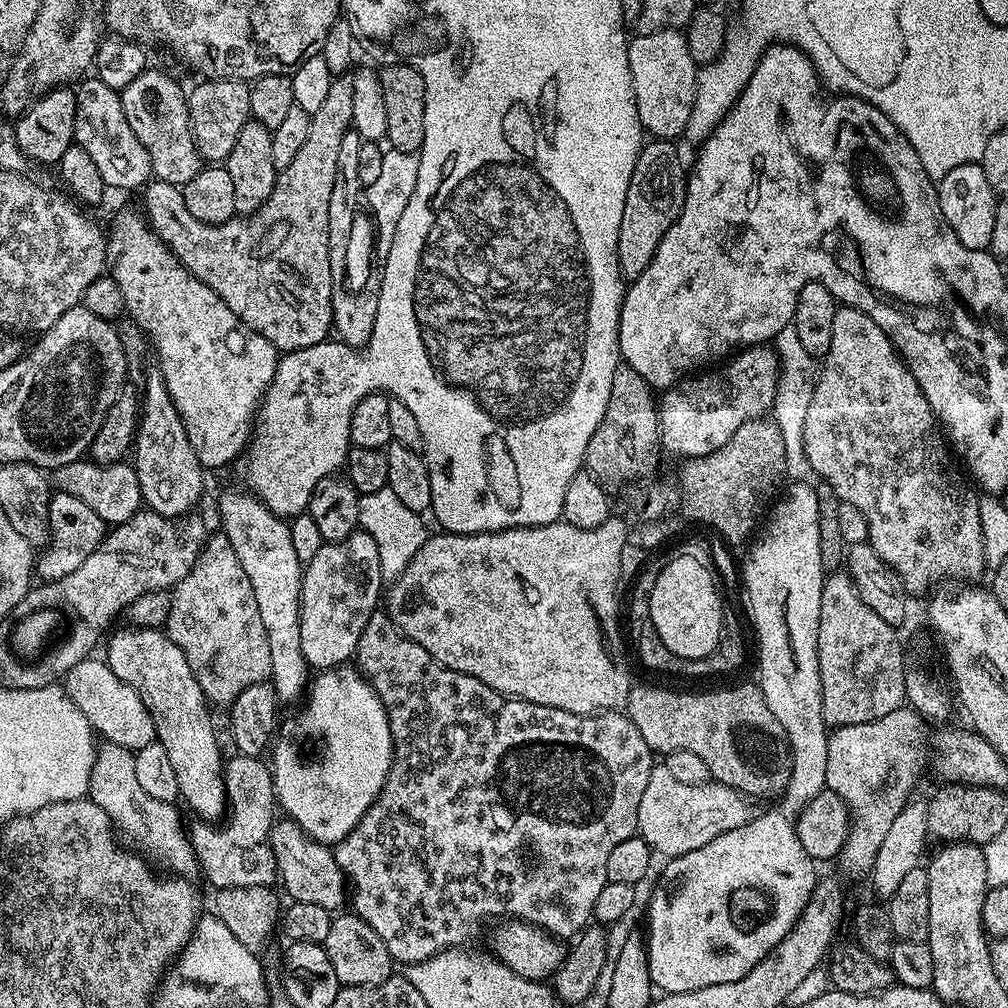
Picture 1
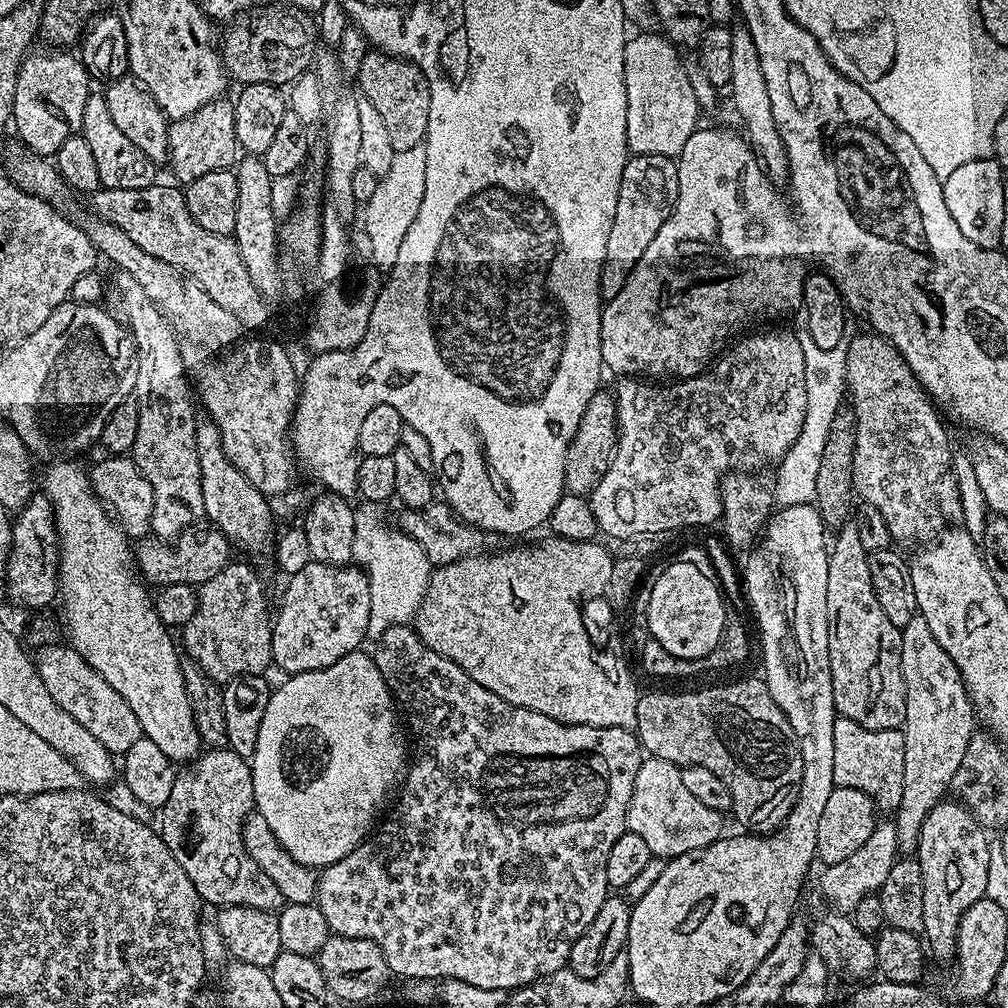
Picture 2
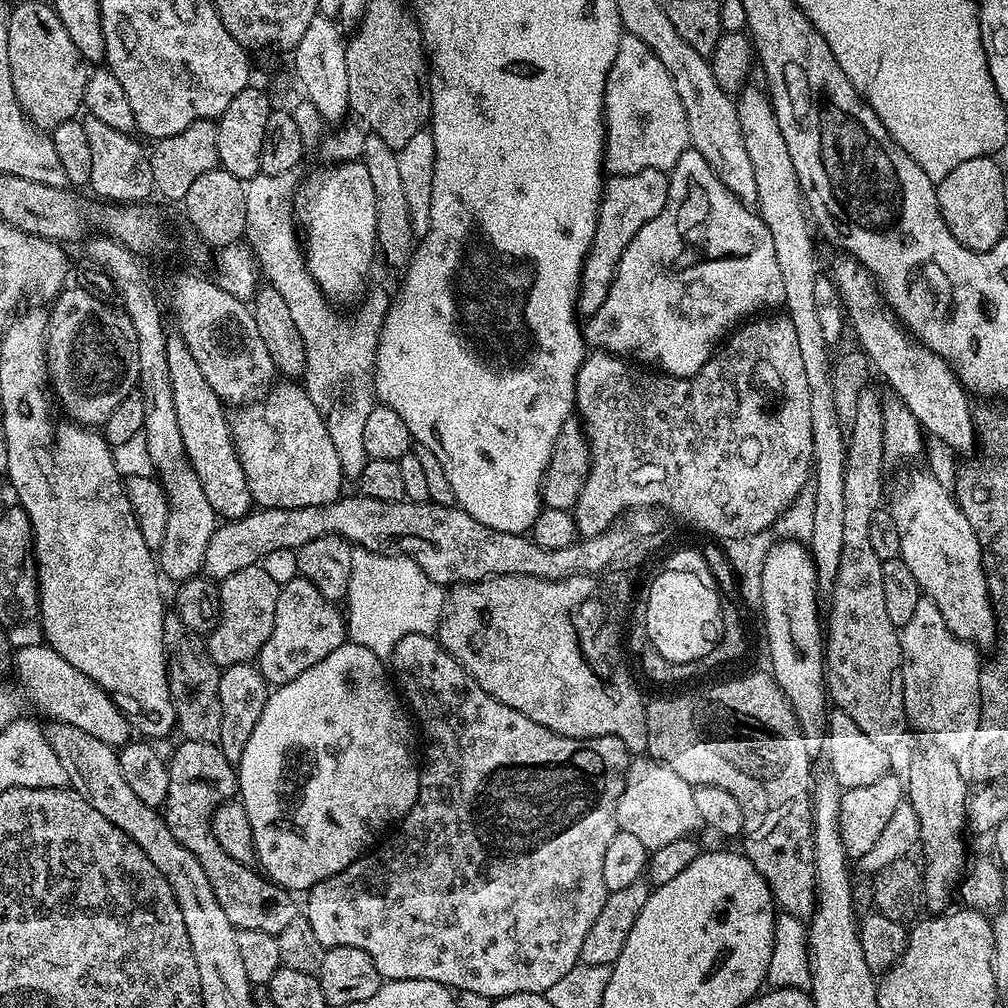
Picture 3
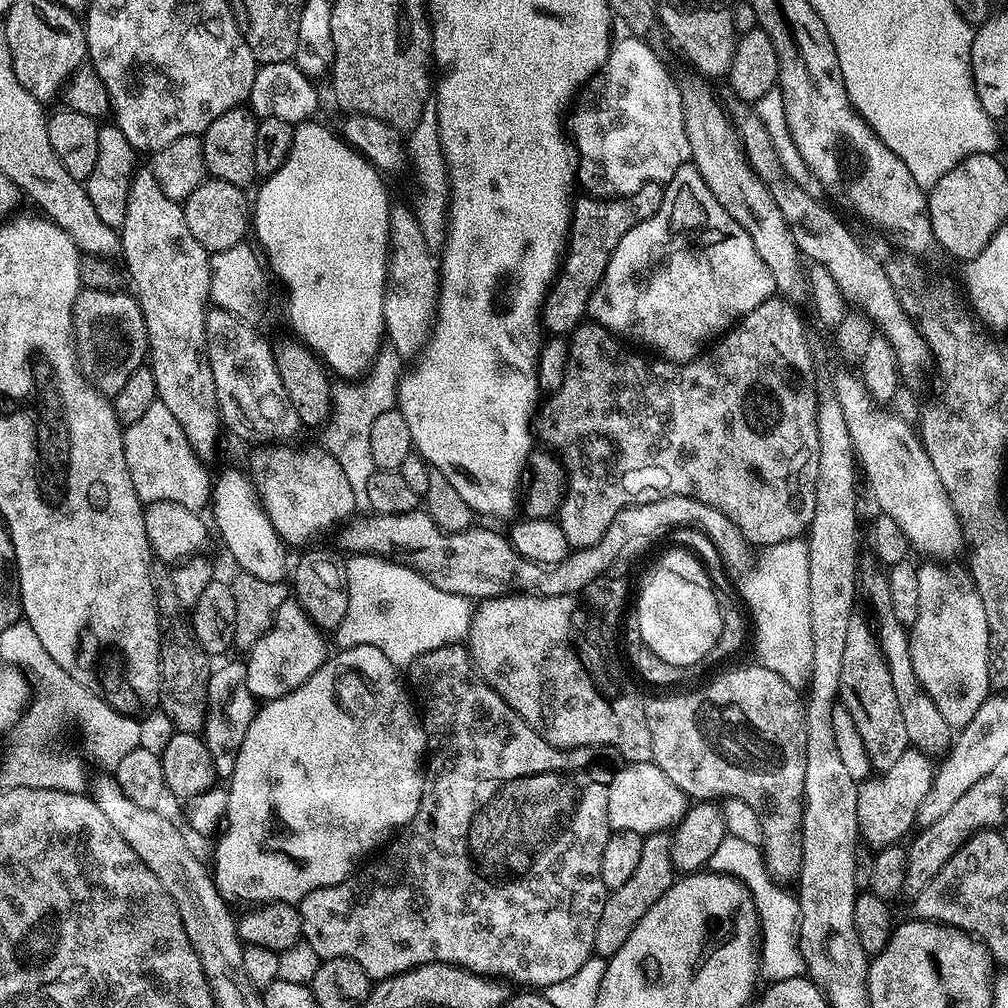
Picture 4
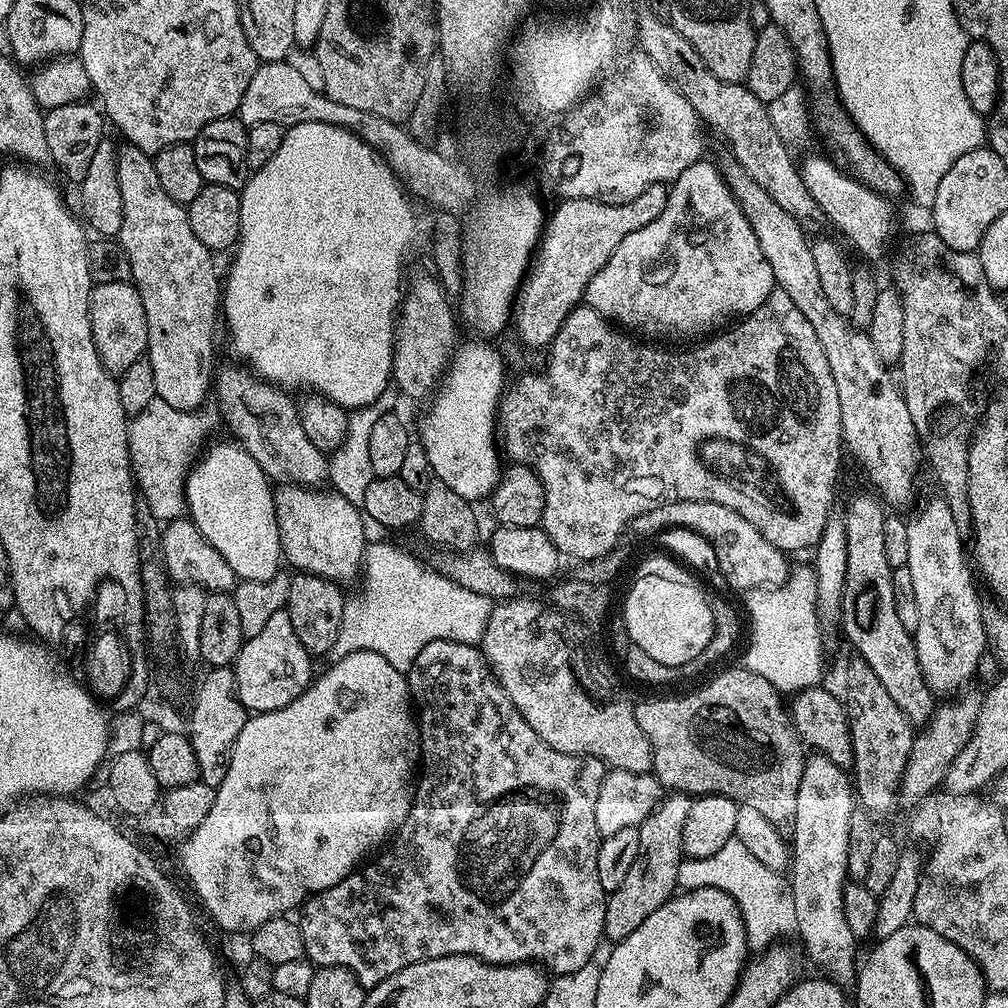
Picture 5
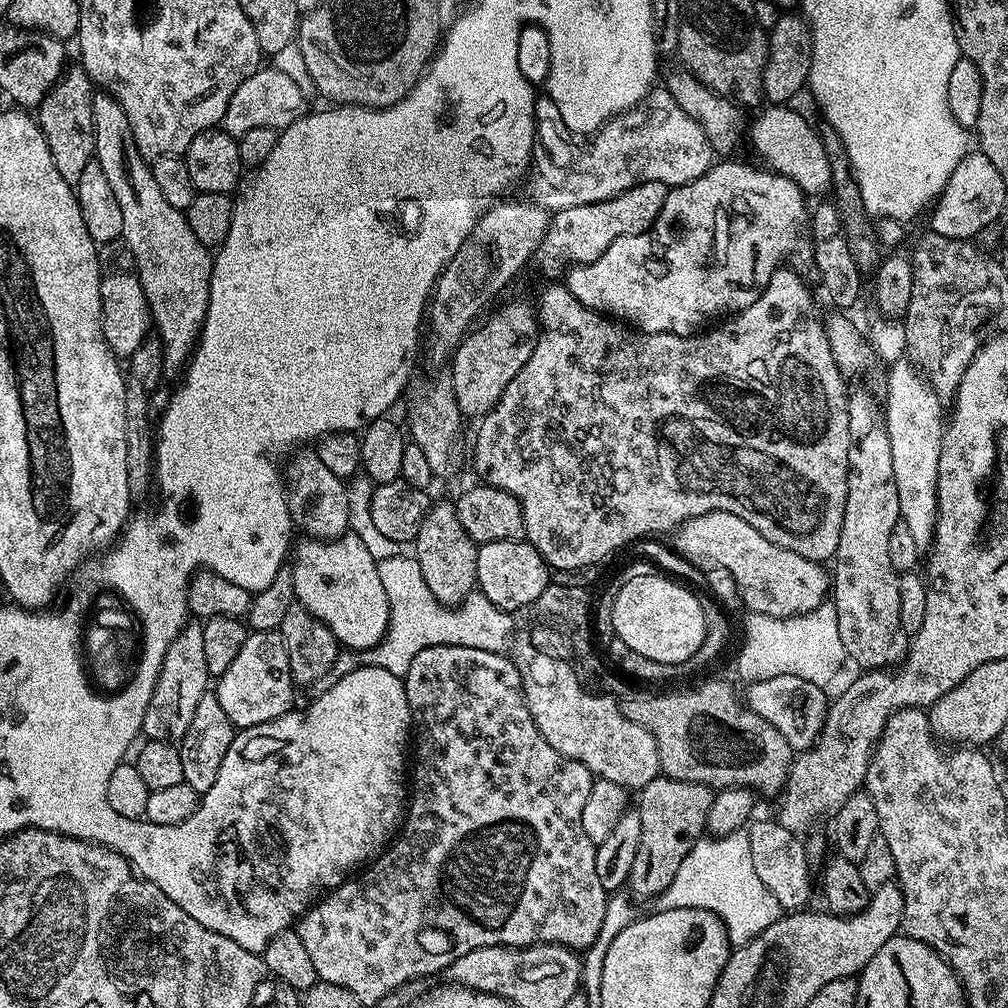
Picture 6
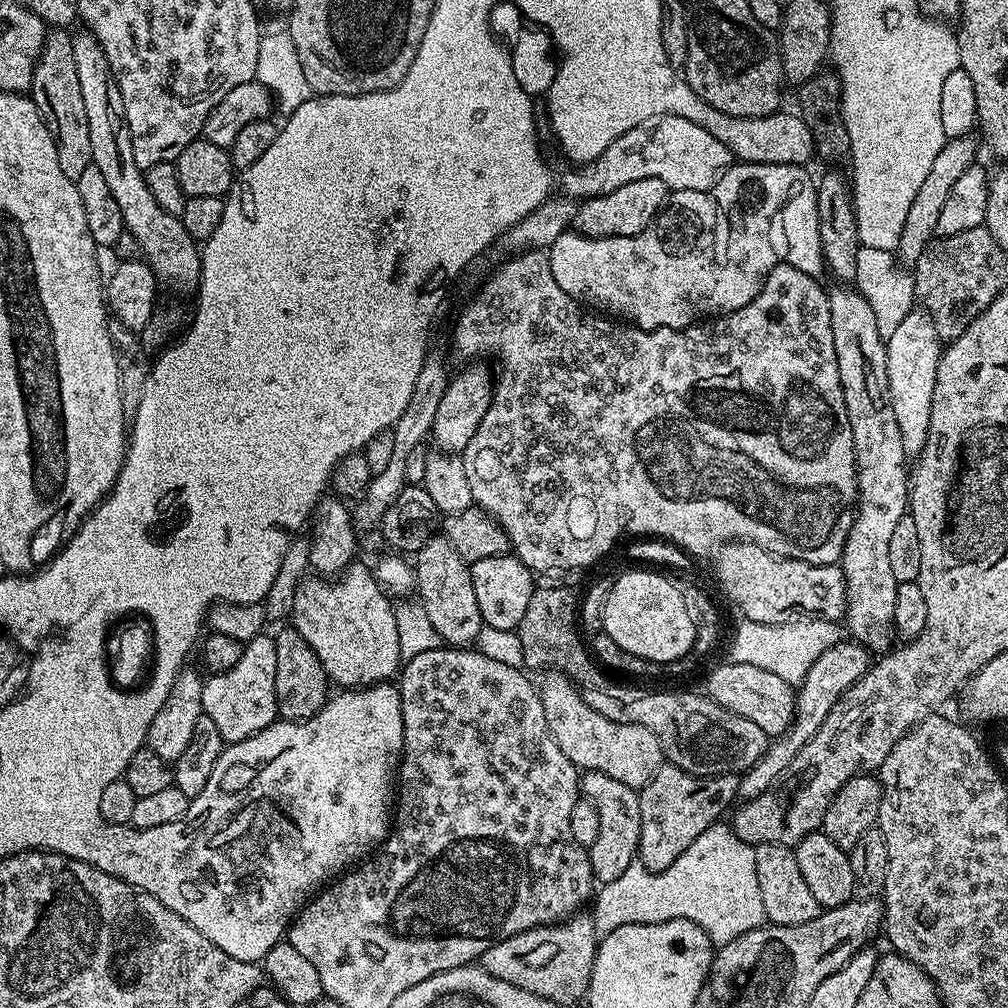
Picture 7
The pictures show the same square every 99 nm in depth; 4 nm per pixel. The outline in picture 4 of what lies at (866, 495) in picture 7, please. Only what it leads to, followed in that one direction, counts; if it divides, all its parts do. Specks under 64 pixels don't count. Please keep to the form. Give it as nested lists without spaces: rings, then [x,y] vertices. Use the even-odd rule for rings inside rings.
[[[880,582],[873,586],[872,604],[880,615],[880,628],[878,627],[880,648],[890,666],[890,682],[894,682],[894,694],[898,697],[898,710],[902,710],[902,723],[906,726],[909,745],[929,758],[943,757],[954,739],[954,729],[942,718],[942,714],[934,706],[931,698],[924,693],[914,674],[914,664],[910,662],[909,629],[903,628],[898,618],[894,618],[887,583]]]

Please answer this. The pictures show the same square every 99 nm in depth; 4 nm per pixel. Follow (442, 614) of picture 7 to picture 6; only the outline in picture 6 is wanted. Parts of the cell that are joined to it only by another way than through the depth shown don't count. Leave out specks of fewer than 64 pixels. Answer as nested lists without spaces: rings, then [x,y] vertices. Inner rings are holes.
[[[440,502],[429,507],[413,541],[412,552],[419,562],[426,586],[430,587],[430,592],[438,598],[440,604],[455,607],[475,589],[477,550],[478,546],[462,529],[453,503]]]

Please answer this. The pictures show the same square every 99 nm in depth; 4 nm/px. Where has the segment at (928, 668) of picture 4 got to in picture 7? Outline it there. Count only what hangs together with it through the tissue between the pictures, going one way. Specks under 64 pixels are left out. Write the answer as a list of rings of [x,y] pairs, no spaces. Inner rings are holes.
[[[914,310],[902,318],[902,323],[894,329],[894,334],[886,338],[886,378],[890,382],[890,406],[894,406],[894,422],[902,433],[902,446],[908,458],[920,455],[922,446],[930,430],[930,408],[934,402],[934,382],[942,351],[942,341],[936,323],[927,310]]]

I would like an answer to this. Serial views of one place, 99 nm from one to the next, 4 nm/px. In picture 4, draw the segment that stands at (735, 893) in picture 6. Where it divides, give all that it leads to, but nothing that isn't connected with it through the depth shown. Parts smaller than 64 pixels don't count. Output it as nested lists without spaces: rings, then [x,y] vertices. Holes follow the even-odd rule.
[[[725,835],[722,846],[714,850],[714,858],[710,858],[707,867],[713,872],[720,872],[723,876],[733,876],[734,879],[742,881],[750,890],[754,898],[756,913],[760,919],[760,967],[768,984],[782,982],[786,978],[798,978],[805,975],[806,969],[802,950],[800,949],[800,902],[795,895],[786,892],[777,881],[772,879],[768,868],[764,865],[764,857],[761,849],[750,842],[742,842],[742,838],[734,838]]]

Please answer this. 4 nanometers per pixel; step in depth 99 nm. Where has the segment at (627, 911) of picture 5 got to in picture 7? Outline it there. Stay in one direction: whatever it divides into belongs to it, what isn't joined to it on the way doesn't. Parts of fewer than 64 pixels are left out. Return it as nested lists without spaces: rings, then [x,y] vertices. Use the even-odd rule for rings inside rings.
[[[661,764],[647,786],[639,789],[642,810],[639,863],[652,872],[674,866],[690,842],[694,842],[694,838],[698,838],[698,834],[705,832],[710,825],[717,823],[723,817],[720,815],[724,811],[727,813],[737,803],[739,785],[740,776],[736,774],[695,776],[673,764]]]

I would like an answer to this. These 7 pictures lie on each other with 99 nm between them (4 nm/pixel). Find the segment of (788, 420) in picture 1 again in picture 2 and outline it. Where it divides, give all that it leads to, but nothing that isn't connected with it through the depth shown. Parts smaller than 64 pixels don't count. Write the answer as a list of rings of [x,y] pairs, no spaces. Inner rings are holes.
[[[808,335],[801,337],[803,354],[806,358],[806,386],[807,386],[807,412],[803,418],[803,428],[790,450],[779,461],[776,470],[778,476],[776,484],[773,483],[773,501],[780,508],[789,508],[792,505],[813,503],[816,494],[816,481],[819,465],[828,438],[832,419],[841,408],[847,393],[847,380],[845,378],[847,347],[840,345],[832,350],[818,350]]]

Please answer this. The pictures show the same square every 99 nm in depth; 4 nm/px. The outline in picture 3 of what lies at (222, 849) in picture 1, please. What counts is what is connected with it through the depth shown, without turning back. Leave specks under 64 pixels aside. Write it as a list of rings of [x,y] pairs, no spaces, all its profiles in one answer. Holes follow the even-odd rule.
[[[181,739],[179,743],[180,745],[172,752],[172,760],[170,756],[167,761],[170,786],[168,797],[164,799],[162,805],[162,815],[164,821],[170,826],[170,834],[174,834],[174,838],[178,838],[178,842],[182,842],[182,846],[186,846],[186,850],[190,850],[190,854],[194,854],[194,858],[202,862],[202,870],[206,870],[206,878],[210,878],[210,886],[214,886],[214,898],[218,898],[218,903],[226,913],[226,918],[230,918],[230,922],[236,929],[262,930],[262,934],[276,937],[282,930],[286,930],[286,926],[290,926],[290,922],[294,922],[298,914],[297,897],[288,889],[279,888],[273,880],[269,880],[255,867],[230,858],[230,854],[226,854],[226,850],[222,850],[222,846],[214,838],[212,815],[218,805],[226,803],[237,795],[237,769],[226,758],[226,754],[222,754],[219,743],[211,744],[185,739]]]

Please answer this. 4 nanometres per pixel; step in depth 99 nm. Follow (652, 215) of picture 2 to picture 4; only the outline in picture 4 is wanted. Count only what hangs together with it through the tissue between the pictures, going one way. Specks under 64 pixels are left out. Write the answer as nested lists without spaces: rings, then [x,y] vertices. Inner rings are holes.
[[[643,184],[636,192],[615,198],[597,198],[581,195],[572,207],[572,230],[568,238],[562,267],[544,301],[542,324],[552,332],[571,334],[585,323],[588,299],[606,274],[606,266],[624,237],[638,222],[646,222],[662,206],[664,188],[660,184]]]

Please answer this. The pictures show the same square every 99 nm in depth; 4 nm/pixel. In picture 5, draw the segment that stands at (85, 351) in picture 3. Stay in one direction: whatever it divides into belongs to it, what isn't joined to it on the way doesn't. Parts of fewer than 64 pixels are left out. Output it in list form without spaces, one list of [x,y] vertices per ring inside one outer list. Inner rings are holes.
[[[121,278],[93,287],[88,299],[88,313],[94,346],[98,350],[98,358],[107,372],[119,374],[125,372],[134,362],[138,362],[148,350],[148,327],[146,326],[146,310],[142,310],[142,298],[138,294],[136,285]]]

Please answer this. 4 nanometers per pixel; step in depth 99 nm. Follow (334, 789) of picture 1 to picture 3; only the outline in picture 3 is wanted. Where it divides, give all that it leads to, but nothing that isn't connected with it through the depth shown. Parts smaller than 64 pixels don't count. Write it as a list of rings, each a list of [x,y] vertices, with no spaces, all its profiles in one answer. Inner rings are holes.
[[[345,642],[338,646],[338,650],[334,650],[334,654],[310,666],[310,670],[302,670],[298,678],[273,687],[268,693],[266,710],[262,710],[262,718],[258,718],[258,726],[254,726],[254,734],[250,734],[250,742],[246,742],[246,750],[238,765],[238,799],[244,805],[246,818],[250,822],[252,841],[263,875],[273,880],[279,888],[286,888],[293,894],[307,893],[318,882],[346,870],[346,866],[350,866],[353,860],[377,843],[376,835],[379,832],[387,833],[393,825],[403,820],[410,806],[414,806],[420,789],[421,765],[418,763],[417,749],[416,752],[412,749],[412,732],[414,736],[413,721],[390,679],[385,661],[366,650],[366,646]]]

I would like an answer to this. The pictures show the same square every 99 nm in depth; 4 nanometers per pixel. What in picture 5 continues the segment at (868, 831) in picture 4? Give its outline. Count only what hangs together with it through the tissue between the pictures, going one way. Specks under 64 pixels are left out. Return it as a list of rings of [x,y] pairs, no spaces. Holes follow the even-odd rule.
[[[967,692],[953,695],[949,704],[941,703],[932,713],[928,723],[923,725],[921,732],[924,733],[921,736],[919,733],[913,739],[910,758],[906,762],[904,776],[900,779],[899,790],[903,803],[905,800],[908,806],[919,804],[943,785],[944,775],[950,770],[954,758],[958,758],[962,746],[966,746],[966,742],[972,737],[980,713],[982,696],[980,692]]]

